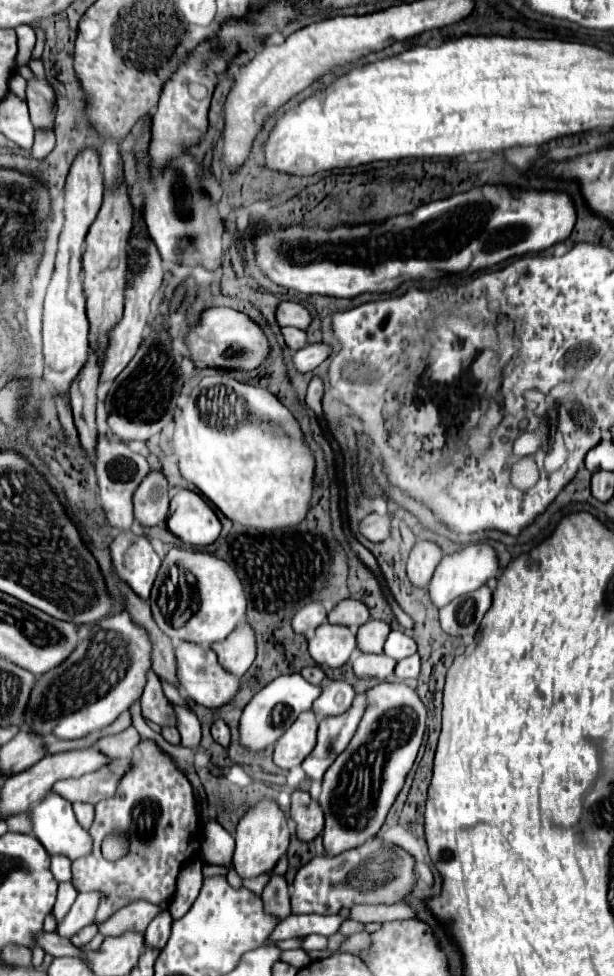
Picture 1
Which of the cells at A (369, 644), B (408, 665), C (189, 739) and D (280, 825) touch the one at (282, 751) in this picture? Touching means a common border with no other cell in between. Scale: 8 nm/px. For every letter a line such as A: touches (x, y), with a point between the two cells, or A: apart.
A: apart
B: apart
C: apart
D: apart

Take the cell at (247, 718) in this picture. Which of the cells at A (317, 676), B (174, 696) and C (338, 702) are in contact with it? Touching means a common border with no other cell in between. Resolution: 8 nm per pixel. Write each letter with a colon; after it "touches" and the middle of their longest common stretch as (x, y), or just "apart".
A: touches (309, 681)
B: apart
C: touches (317, 697)

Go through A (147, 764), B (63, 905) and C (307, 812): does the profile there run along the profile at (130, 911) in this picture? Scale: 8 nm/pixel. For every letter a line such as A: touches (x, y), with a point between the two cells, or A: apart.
A: touches (127, 905)
B: apart
C: apart

